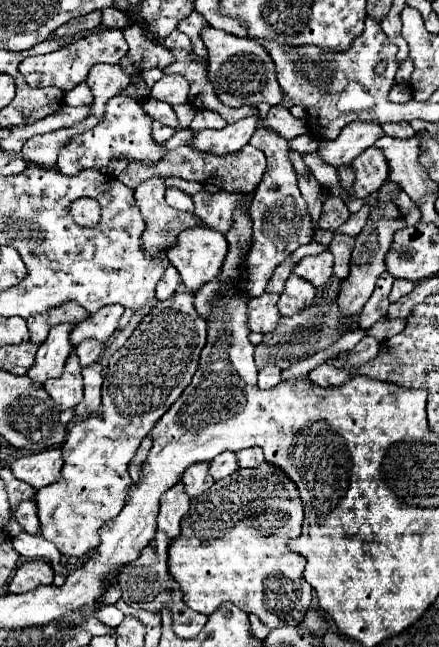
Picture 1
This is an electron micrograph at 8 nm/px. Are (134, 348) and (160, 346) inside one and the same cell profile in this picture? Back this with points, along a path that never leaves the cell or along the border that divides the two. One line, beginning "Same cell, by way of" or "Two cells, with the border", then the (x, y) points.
Same cell, by way of (146, 345)

